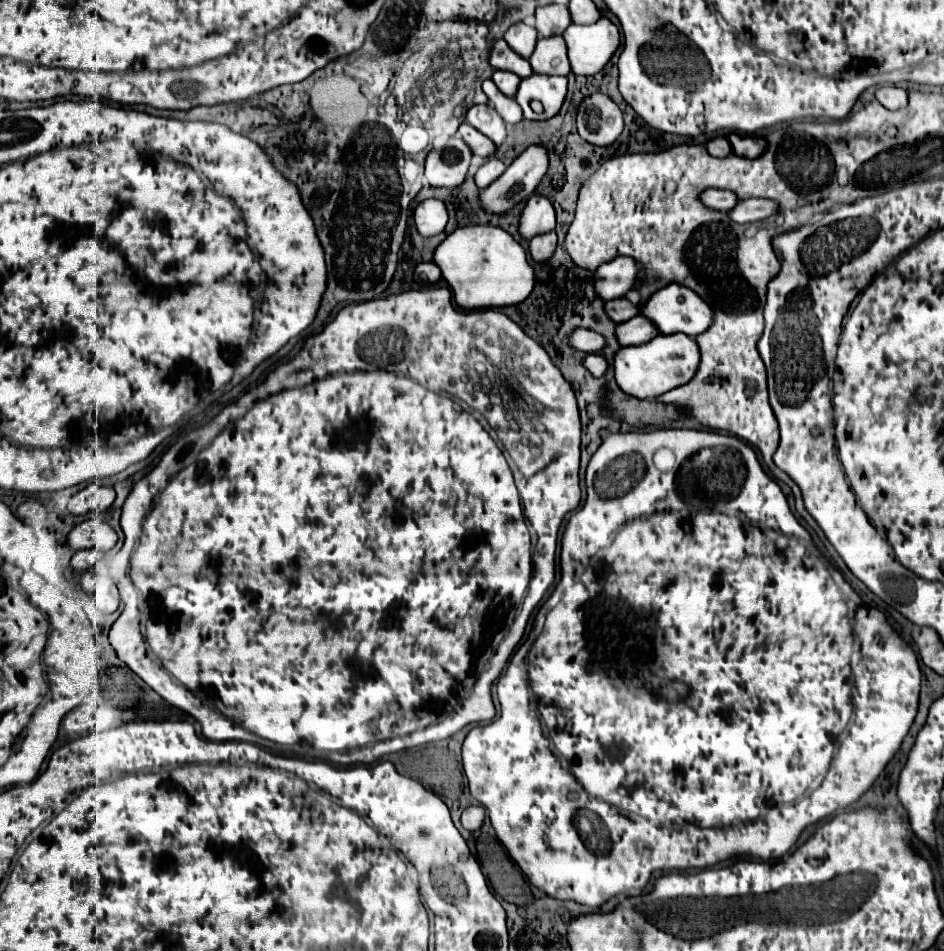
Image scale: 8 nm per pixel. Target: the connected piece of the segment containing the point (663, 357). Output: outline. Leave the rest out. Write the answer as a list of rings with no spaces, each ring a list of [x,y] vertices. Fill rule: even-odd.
[[[659,334],[645,344],[617,350],[613,358],[617,386],[629,396],[647,398],[647,400],[653,400],[689,382],[691,376],[697,372],[697,364],[699,364],[697,342],[685,334],[669,334],[669,336]]]

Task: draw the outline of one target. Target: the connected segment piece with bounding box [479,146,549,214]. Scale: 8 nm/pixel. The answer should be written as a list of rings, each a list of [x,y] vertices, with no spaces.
[[[541,146],[527,148],[491,186],[479,190],[479,202],[485,212],[505,214],[515,208],[523,196],[531,196],[549,166],[547,152]]]

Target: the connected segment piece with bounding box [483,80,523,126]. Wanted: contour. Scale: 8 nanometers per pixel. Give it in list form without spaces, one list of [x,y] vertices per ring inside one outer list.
[[[483,80],[483,92],[487,94],[489,102],[491,102],[493,108],[499,112],[499,116],[505,120],[505,124],[513,126],[513,124],[517,124],[517,122],[523,118],[521,108],[519,108],[519,104],[515,102],[515,98],[507,98],[505,94],[501,94],[491,80]]]

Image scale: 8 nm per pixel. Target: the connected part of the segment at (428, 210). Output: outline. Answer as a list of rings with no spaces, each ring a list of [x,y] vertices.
[[[425,200],[415,210],[415,226],[417,232],[425,238],[437,236],[445,230],[447,224],[447,210],[441,200]]]

